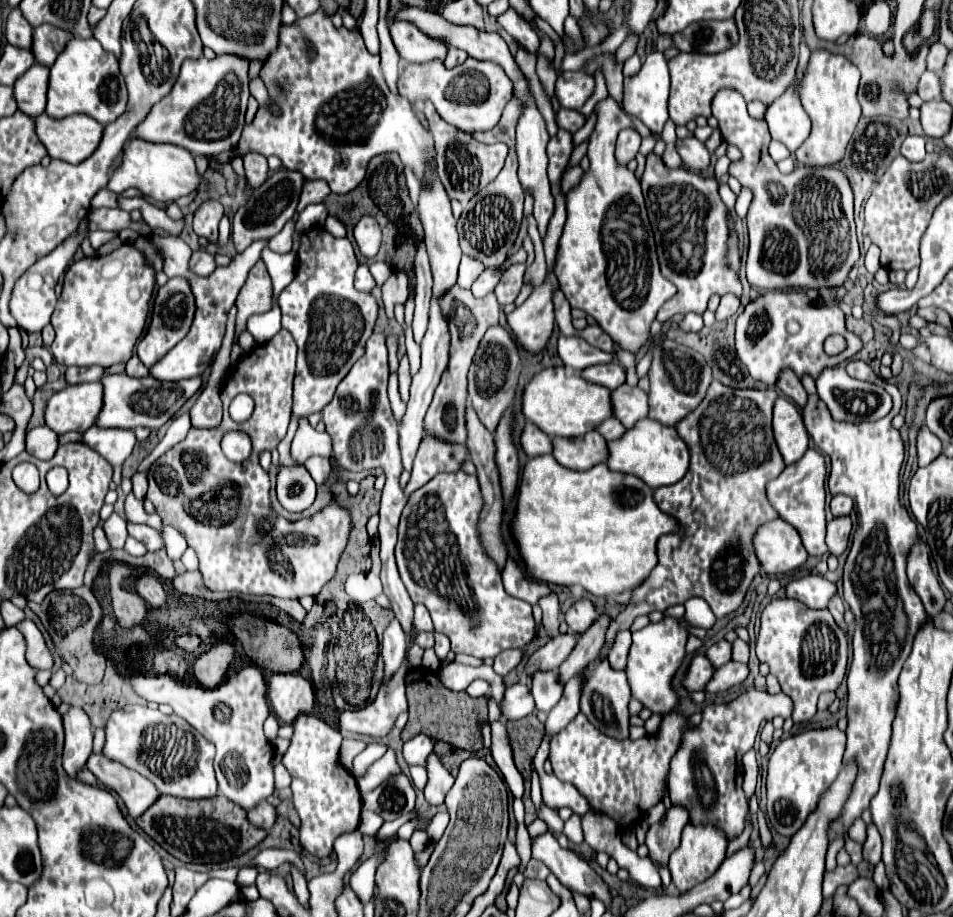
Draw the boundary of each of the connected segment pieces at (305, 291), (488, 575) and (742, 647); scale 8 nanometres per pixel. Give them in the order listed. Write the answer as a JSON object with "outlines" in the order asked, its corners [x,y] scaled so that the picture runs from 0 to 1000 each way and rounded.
{"outlines":[[[[327,249],[323,253],[315,253],[315,268],[311,277],[313,277],[311,303],[294,318],[292,329],[296,336],[296,358],[302,360],[313,375],[306,454],[317,456],[336,449],[348,436],[355,417],[382,386],[382,375],[388,369],[397,347],[397,332],[390,321],[376,318],[371,314],[371,297],[376,292],[376,284],[365,260],[350,260],[340,249]]],[[[489,515],[455,519],[447,530],[430,539],[422,558],[416,593],[416,617],[432,656],[445,659],[451,665],[455,687],[472,696],[474,709],[478,713],[493,713],[508,720],[520,718],[529,709],[550,707],[560,696],[560,674],[556,659],[531,648],[523,617],[518,611],[514,611],[514,606],[510,606],[510,600],[506,598],[506,585],[502,582],[506,554],[508,545],[499,519],[491,519]]],[[[770,698],[770,704],[768,704],[768,709],[770,709],[770,715],[768,715],[768,720],[774,720],[774,722],[785,722],[785,702],[781,700],[781,698]]]]}

